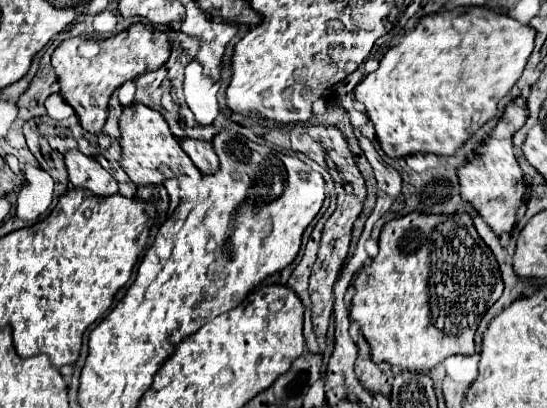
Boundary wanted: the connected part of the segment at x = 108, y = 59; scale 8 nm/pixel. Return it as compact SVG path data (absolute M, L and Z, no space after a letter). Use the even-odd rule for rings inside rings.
M131 25L127 31L121 31L107 39L87 39L87 37L69 37L65 39L51 57L57 81L61 85L61 97L75 109L81 127L89 133L99 133L107 119L107 101L109 95L119 89L125 81L135 79L143 73L159 69L169 57L167 35L153 29L151 25ZM89 47L97 47L93 53Z

